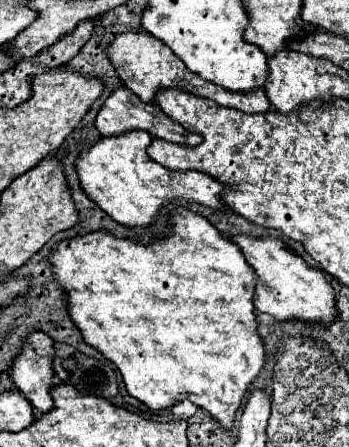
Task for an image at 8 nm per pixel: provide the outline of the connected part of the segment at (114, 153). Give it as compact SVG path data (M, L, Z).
M143 130L125 132L111 138L101 138L93 146L89 146L77 158L77 174L81 180L81 188L85 194L99 204L115 222L127 228L151 228L155 218L159 216L165 200L191 200L213 210L223 210L223 186L207 174L187 170L187 172L171 172L151 160L147 148L151 144L151 136Z

